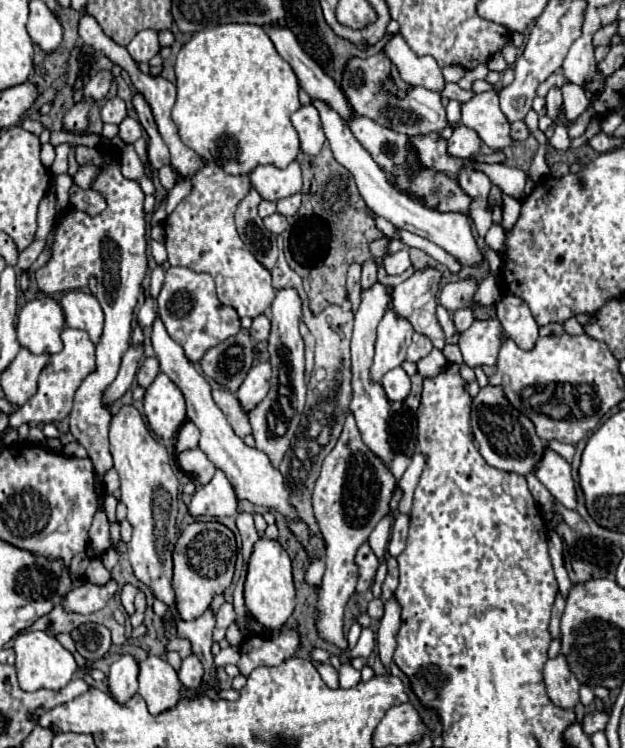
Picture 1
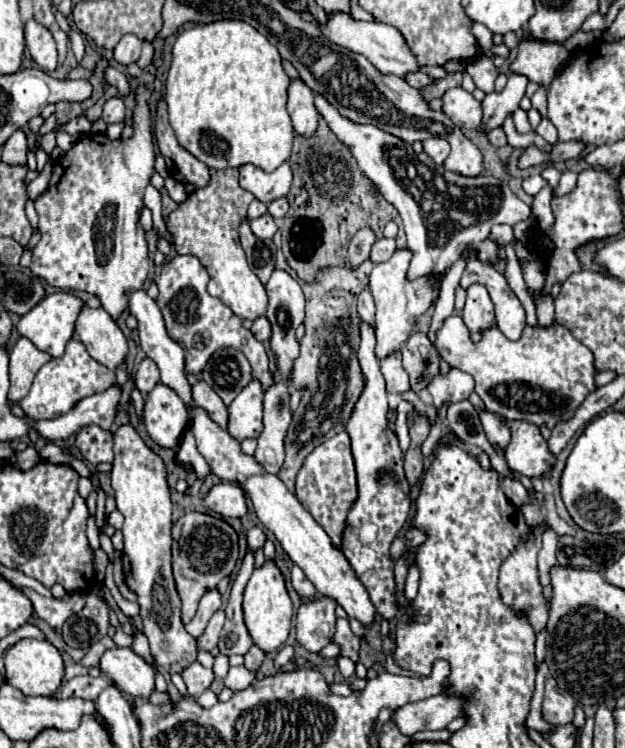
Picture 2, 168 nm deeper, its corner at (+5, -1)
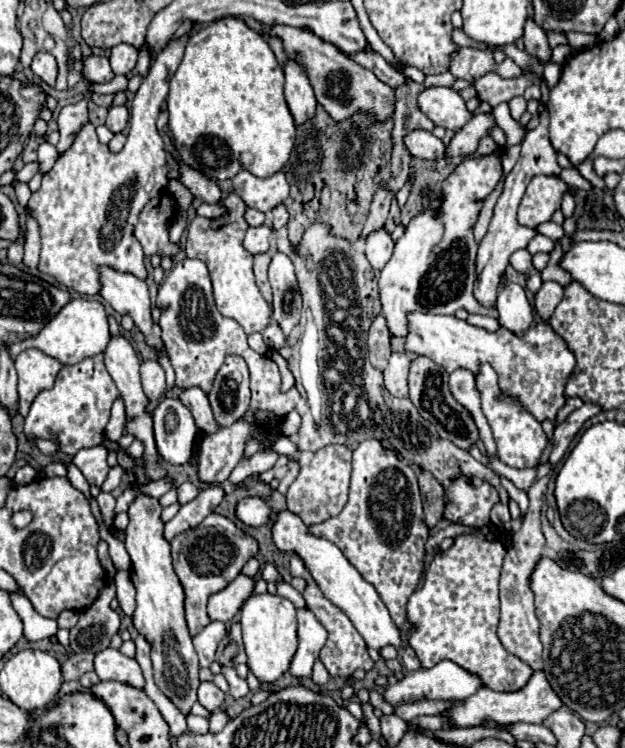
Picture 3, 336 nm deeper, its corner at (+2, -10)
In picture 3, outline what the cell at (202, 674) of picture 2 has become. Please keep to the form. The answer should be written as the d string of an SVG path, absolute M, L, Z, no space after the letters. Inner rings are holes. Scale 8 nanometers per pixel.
M202 682L200 688L198 688L198 702L200 702L206 710L214 712L214 710L218 710L218 708L222 706L222 702L224 702L224 692L222 692L220 688L216 688L212 682Z

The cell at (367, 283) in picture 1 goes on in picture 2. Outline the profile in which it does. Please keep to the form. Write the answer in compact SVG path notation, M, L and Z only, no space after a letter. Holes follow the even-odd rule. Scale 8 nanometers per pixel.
M365 287L365 291L361 291L359 299L357 299L357 311L359 311L359 317L365 319L367 323L373 325L373 319L375 319L375 305L373 305L373 297L369 293L369 287Z

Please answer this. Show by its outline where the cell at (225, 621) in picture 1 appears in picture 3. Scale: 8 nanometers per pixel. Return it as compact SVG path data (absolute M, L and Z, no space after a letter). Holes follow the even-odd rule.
M210 622L196 638L194 638L194 646L200 658L200 666L208 668L214 662L214 654L216 654L216 646L218 642L226 636L226 624L224 622Z

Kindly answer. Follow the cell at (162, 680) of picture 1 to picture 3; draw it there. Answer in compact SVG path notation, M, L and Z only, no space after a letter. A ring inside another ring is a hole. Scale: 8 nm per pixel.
M106 648L96 654L94 672L100 680L116 680L136 688L144 688L144 676L138 662L114 648Z

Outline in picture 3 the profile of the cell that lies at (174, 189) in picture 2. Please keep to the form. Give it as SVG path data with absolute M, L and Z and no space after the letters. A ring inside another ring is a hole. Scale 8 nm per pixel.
M202 204L198 208L198 214L204 218L216 218L216 216L224 216L224 206L222 204Z

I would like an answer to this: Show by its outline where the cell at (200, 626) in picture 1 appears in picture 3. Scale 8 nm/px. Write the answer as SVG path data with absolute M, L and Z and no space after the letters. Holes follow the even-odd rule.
M238 574L224 590L210 596L208 616L212 620L230 622L252 594L254 594L254 578Z

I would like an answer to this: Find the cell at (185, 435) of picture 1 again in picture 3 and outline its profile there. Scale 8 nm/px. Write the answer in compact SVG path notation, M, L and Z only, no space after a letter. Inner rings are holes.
M182 484L178 488L178 502L184 505L192 501L198 495L198 488L194 484Z

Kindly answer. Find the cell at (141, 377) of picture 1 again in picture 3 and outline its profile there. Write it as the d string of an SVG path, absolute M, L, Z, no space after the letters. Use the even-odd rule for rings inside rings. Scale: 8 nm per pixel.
M156 360L142 362L140 374L142 374L142 388L144 388L146 396L152 402L158 400L158 398L162 398L162 394L166 392L166 378L164 378L162 366Z

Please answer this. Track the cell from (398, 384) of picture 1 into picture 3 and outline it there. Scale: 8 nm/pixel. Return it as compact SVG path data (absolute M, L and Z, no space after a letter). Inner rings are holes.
M406 352L390 356L388 366L384 368L384 386L392 396L408 396L408 368L410 356Z

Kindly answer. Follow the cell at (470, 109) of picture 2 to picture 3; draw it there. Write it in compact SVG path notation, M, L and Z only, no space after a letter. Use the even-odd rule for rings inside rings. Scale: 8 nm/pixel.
M440 86L426 88L418 94L416 102L418 102L418 108L436 126L442 126L450 132L460 130L472 118L472 114L464 106L462 96L452 88L440 88Z

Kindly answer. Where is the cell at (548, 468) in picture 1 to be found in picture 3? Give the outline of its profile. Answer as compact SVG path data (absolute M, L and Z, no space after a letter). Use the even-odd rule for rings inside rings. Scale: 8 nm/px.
M480 364L480 372L474 378L476 378L476 390L480 392L480 400L482 400L482 412L492 428L492 434L494 434L494 440L498 446L500 462L504 462L512 468L536 466L542 450L548 444L548 438L546 438L540 422L530 412L524 412L524 408L520 408L518 400L512 400L512 396L506 396L504 392L500 392L498 376L490 364Z

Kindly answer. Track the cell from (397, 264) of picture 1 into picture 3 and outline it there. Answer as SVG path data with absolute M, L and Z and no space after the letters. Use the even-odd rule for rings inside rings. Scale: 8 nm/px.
M386 228L374 230L366 238L366 258L370 260L372 268L382 270L386 262L392 258L394 250L394 240L390 238L390 232Z

